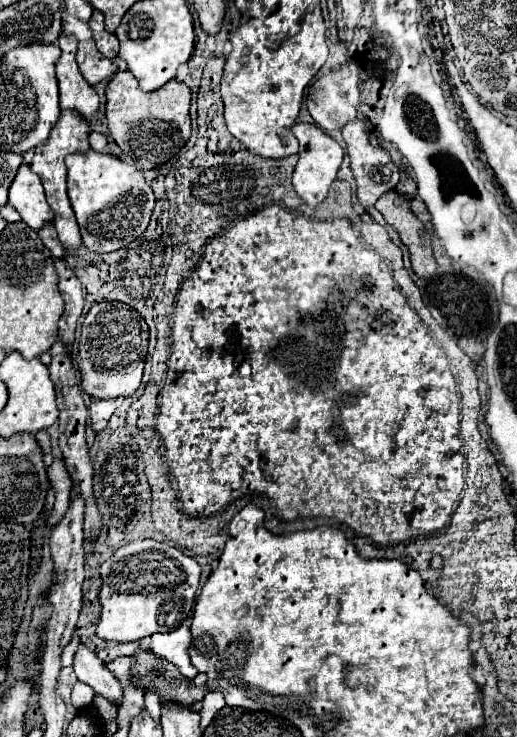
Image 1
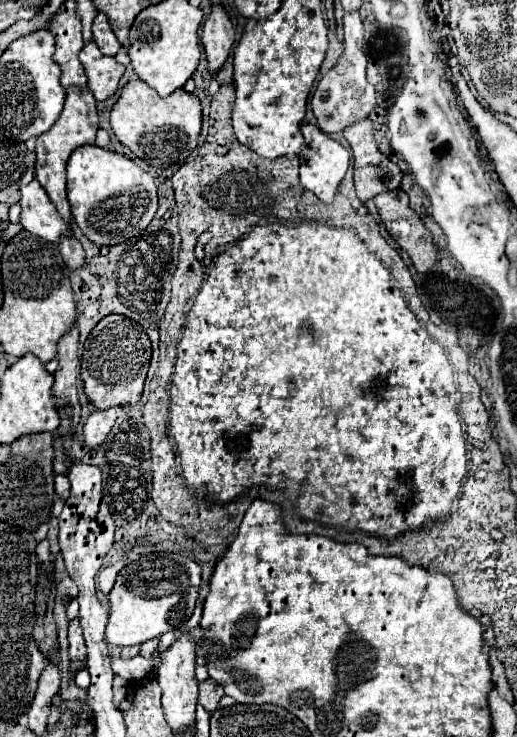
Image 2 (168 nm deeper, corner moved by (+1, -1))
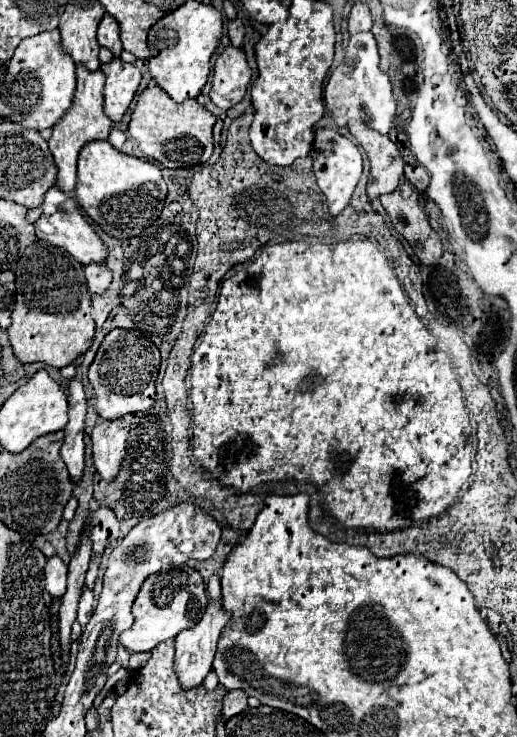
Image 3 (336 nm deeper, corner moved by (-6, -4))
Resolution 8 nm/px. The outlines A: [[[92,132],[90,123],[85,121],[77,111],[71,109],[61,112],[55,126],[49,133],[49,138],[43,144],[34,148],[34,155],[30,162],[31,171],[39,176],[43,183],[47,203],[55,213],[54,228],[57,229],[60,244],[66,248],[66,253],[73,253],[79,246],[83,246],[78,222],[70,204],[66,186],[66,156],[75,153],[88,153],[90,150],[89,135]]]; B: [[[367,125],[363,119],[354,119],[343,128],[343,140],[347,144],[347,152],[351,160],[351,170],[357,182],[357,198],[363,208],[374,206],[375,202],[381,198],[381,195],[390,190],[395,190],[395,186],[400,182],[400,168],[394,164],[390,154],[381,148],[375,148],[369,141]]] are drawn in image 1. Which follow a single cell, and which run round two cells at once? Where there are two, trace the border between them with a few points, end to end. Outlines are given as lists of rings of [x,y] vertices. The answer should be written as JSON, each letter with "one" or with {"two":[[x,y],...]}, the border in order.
{"A":"one","B":"one"}

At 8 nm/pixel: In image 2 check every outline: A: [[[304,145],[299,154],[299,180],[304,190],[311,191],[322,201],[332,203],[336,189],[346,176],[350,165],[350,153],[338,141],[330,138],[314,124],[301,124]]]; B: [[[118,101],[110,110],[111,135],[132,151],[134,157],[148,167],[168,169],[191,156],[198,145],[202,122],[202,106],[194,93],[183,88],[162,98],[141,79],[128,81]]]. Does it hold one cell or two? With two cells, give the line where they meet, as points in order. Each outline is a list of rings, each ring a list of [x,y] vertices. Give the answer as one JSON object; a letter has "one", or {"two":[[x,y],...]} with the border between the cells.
{"A":"one","B":"one"}

